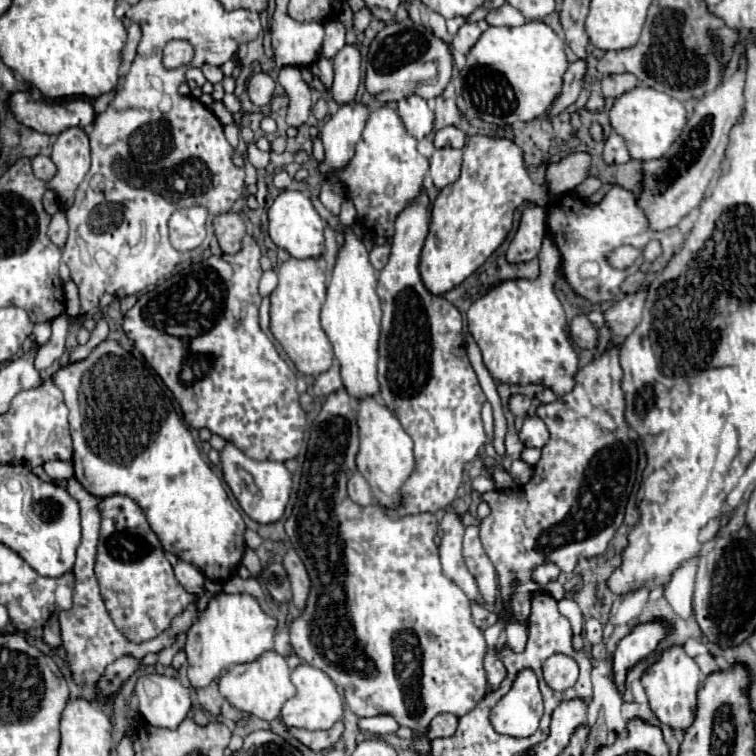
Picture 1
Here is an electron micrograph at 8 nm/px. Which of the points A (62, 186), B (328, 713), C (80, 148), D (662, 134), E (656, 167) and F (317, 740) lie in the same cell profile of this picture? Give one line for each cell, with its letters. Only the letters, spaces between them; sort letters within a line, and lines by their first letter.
A C
B
D
E
F

